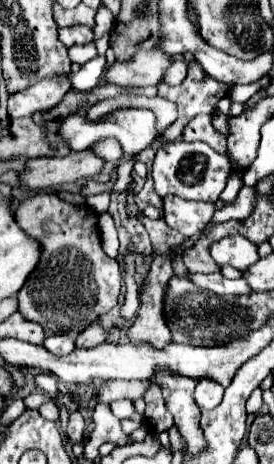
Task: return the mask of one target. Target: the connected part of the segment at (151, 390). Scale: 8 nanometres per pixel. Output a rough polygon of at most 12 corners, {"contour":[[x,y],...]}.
{"contour":[[158,384],[144,394],[146,422],[156,434],[168,432],[172,422]]}

